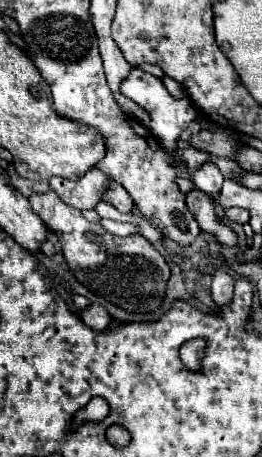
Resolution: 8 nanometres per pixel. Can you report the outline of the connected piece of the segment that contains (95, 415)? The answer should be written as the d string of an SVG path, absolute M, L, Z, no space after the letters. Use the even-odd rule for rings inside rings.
M94 398L84 407L84 410L74 418L74 424L82 424L86 421L102 421L108 416L108 404L104 398Z

